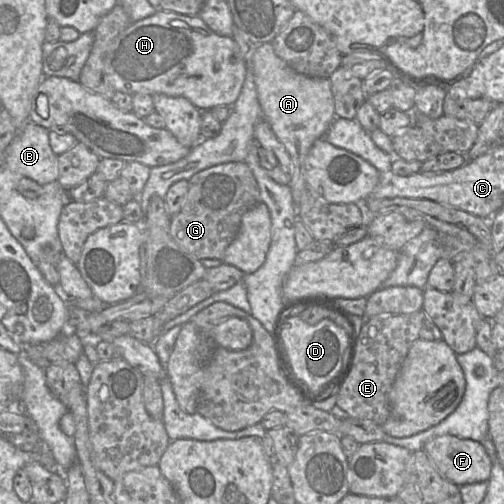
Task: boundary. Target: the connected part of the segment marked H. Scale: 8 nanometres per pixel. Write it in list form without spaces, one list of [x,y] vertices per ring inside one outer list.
[[[157,10],[153,15],[131,23],[112,42],[105,58],[105,71],[116,92],[165,94],[187,98],[201,111],[216,106],[232,106],[238,99],[246,77],[246,62],[231,36],[212,31],[199,15]]]

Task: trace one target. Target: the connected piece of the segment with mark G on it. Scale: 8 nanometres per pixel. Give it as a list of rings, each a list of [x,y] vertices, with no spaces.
[[[244,161],[212,166],[193,175],[188,183],[181,210],[171,218],[169,235],[198,260],[222,261],[226,248],[238,233],[243,214],[261,201],[258,183]]]

